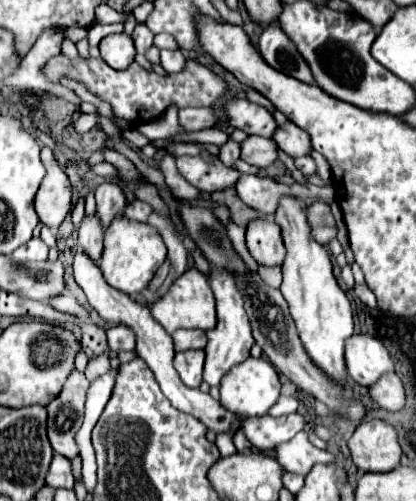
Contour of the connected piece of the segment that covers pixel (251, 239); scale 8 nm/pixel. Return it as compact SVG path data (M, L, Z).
M258 217L246 227L246 243L250 255L260 265L280 265L284 261L284 243L280 225L274 219Z

